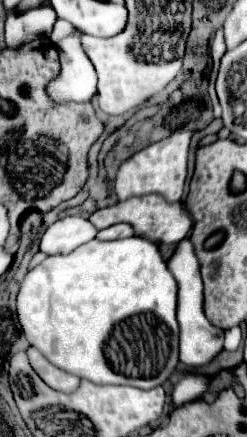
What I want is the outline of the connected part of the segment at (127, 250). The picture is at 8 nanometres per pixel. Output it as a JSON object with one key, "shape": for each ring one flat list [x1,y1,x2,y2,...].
{"shape":[[139,236,111,240,111,242,91,240,83,246,79,246,77,250,73,250,71,254,47,256,39,266,29,270,29,274,21,282,21,290,17,296,17,316,19,316,21,330,27,336,27,340,31,342,31,346,39,348,47,356,47,360,51,360,51,364,55,364,57,368,65,368,67,372,71,372,79,378,91,380,95,384,125,384,125,386,135,386,141,390,151,390,155,386,165,384,169,380,169,376,173,374,173,370,177,370,177,366,179,366,179,324,177,324,175,312,177,312,177,282,175,282,173,274,169,272,167,262,159,252,159,246,155,242,149,242]]}

